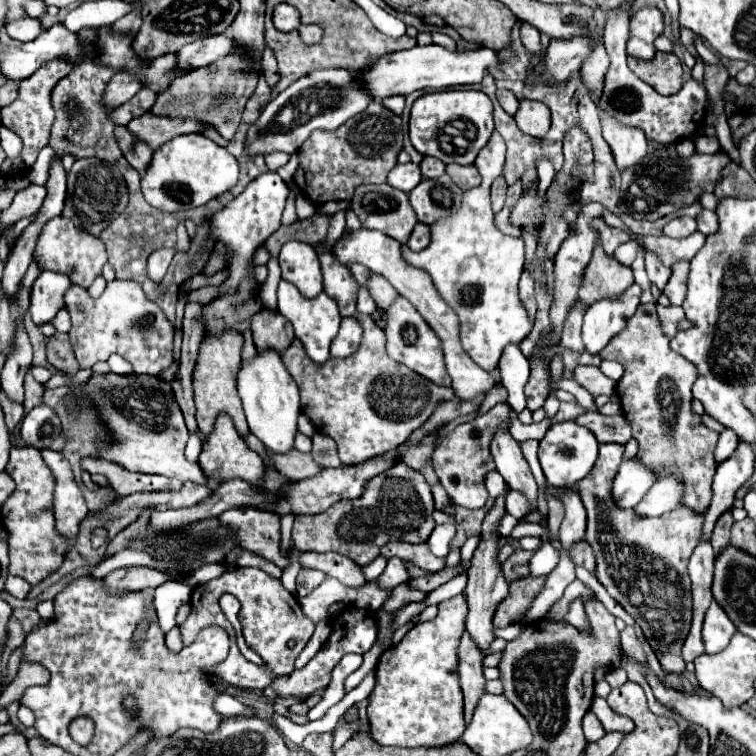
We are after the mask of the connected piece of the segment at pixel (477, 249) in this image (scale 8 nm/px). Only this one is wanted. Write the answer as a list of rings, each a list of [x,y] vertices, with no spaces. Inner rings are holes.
[[[494,131],[490,141],[488,141],[488,145],[478,153],[478,157],[474,161],[476,169],[482,175],[482,183],[478,187],[474,187],[474,189],[464,191],[462,205],[460,205],[460,209],[456,213],[432,223],[432,241],[430,241],[430,245],[426,249],[414,253],[406,245],[402,247],[404,259],[410,265],[428,271],[428,275],[432,277],[432,283],[438,289],[440,297],[444,297],[444,301],[458,315],[462,347],[472,357],[472,361],[476,365],[480,365],[482,369],[486,369],[486,371],[492,371],[498,365],[502,349],[508,343],[518,345],[532,331],[532,321],[528,319],[528,313],[526,313],[524,305],[518,299],[518,281],[520,281],[522,267],[524,267],[524,241],[500,233],[496,229],[496,225],[494,225],[494,213],[490,209],[490,185],[492,185],[492,181],[496,177],[502,175],[504,157],[506,157],[504,139],[500,137],[500,133]]]

